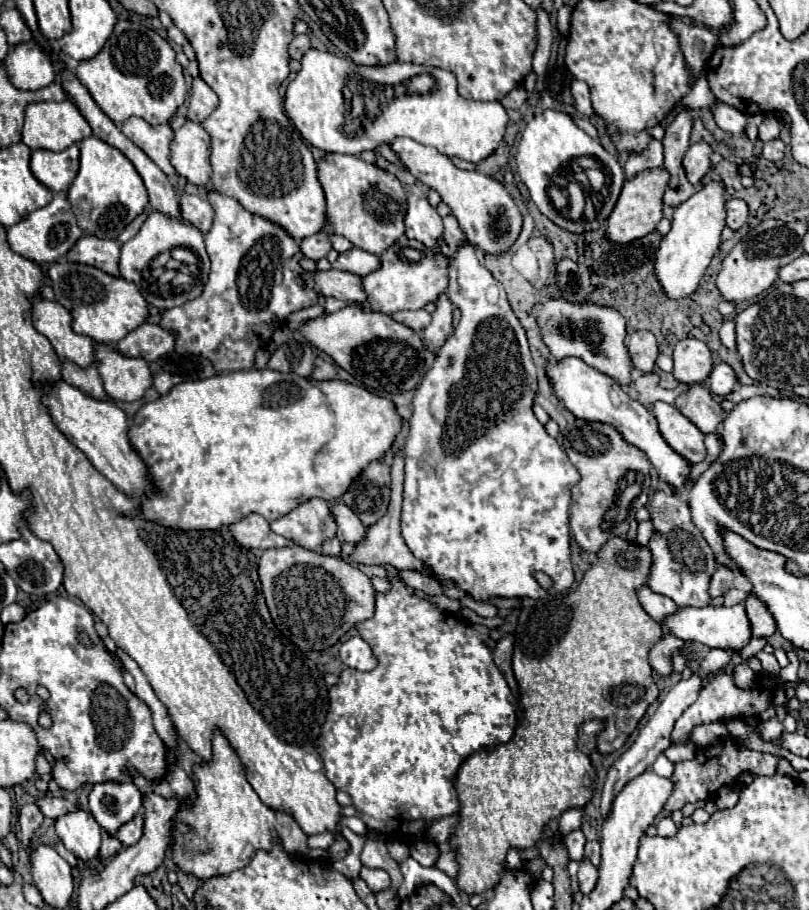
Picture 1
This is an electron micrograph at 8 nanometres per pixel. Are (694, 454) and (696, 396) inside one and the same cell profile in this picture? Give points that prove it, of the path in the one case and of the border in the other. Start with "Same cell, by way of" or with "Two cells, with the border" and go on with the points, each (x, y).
Two cells, with the border (674, 405), (706, 436)

